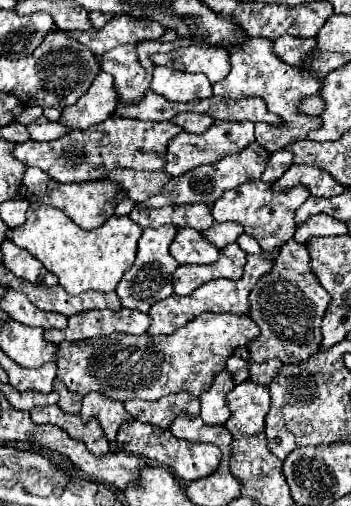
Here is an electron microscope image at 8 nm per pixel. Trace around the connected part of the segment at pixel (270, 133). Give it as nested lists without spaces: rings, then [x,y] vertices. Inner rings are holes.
[[[248,38],[244,50],[230,50],[230,62],[232,70],[224,80],[214,84],[214,94],[232,100],[240,100],[242,96],[260,96],[268,104],[268,110],[274,110],[286,122],[282,128],[256,124],[256,142],[260,142],[260,146],[264,146],[268,152],[276,152],[290,142],[304,140],[310,130],[316,130],[322,124],[320,116],[300,112],[300,102],[306,96],[318,94],[322,90],[322,80],[310,74],[308,70],[288,66],[282,58],[274,54],[272,42],[268,38]]]

